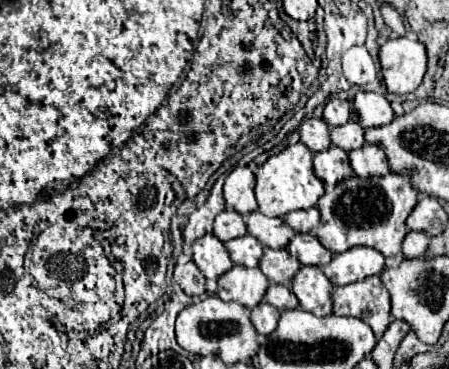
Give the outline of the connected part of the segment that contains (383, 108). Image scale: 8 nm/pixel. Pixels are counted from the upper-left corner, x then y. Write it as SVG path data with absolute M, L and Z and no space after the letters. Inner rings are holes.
M357 92L357 96L353 98L353 108L363 128L385 126L395 118L387 98L375 92Z

